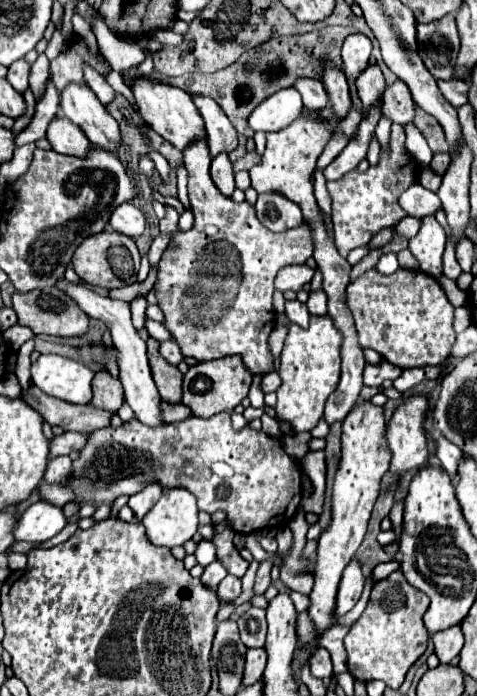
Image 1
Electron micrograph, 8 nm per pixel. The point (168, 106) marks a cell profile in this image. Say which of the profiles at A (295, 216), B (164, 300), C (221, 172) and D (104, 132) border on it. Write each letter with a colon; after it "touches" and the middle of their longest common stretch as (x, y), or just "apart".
A: apart
B: touches (193, 143)
C: apart
D: apart

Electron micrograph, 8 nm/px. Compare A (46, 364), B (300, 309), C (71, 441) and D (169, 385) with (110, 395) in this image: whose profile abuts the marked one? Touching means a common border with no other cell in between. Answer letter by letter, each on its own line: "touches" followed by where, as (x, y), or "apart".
A: touches (91, 387)
B: apart
C: apart
D: apart

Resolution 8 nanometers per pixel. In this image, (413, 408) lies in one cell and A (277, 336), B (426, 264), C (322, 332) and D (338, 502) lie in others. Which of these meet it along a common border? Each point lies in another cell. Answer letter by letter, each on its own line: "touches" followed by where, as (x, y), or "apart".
A: apart
B: apart
C: apart
D: touches (388, 446)

